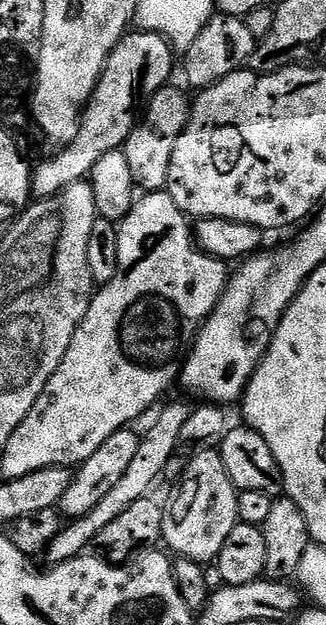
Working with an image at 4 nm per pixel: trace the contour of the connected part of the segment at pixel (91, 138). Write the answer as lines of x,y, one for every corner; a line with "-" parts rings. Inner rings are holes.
129,32
119,40
117,47
109,53
107,64
97,81
95,92
89,98
89,105
85,107
81,116
81,131
75,136
75,140
68,143
58,152
54,158
41,162
31,170
31,194
34,199
50,198
59,192
66,190
71,184
88,179
89,174
112,150
122,149
125,141
131,136
131,132
137,127
139,121
139,106
137,110
137,98
141,104
148,103
164,86
170,85
173,74
173,57
175,51
169,45
169,41
158,34
144,32

